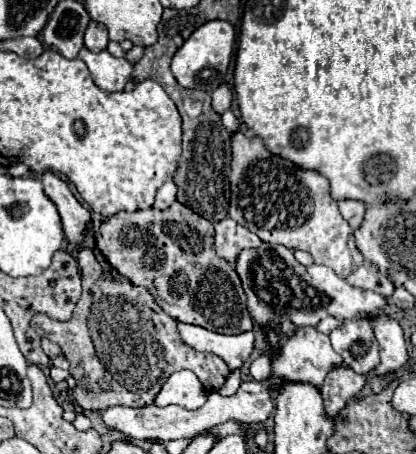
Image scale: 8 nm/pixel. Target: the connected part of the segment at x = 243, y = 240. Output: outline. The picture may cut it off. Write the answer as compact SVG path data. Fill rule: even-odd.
M224 218L224 220L220 220L216 224L214 248L228 262L234 262L240 250L244 250L244 248L256 248L260 244L262 244L262 240L256 234L248 232L248 228L240 226L232 218Z

